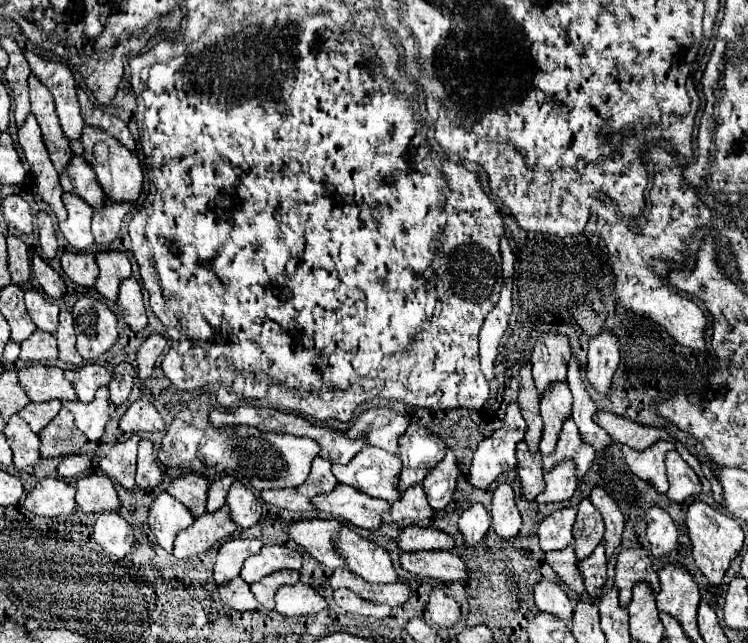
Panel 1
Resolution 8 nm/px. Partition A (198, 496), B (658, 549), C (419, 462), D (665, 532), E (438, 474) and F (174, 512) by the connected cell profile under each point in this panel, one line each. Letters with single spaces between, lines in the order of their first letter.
A
B D
C
E
F

